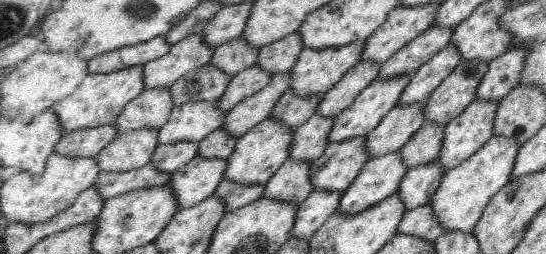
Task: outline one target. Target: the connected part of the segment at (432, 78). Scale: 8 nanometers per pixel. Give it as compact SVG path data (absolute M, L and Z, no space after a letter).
M448 44L445 49L435 53L431 59L427 60L427 63L414 71L414 79L411 80L406 91L402 93L399 104L395 106L409 105L429 96L432 91L435 91L441 85L441 81L457 67L461 60L459 48L453 46L453 44Z

